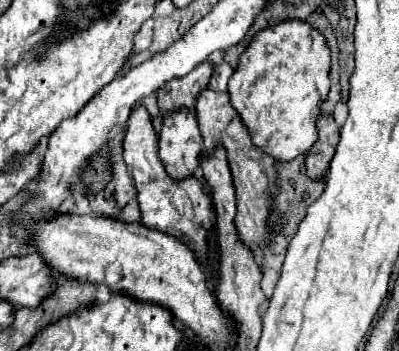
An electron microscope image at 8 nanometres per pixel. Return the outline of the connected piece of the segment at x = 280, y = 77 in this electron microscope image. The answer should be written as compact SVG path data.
M284 21L256 33L248 49L240 55L240 63L228 85L230 105L238 111L252 137L252 143L276 161L292 161L300 153L306 153L318 137L316 119L320 115L320 105L330 89L328 73L330 49L326 45L326 39L306 21Z

